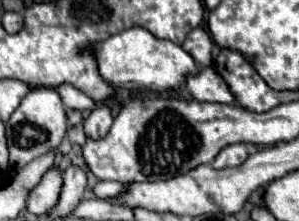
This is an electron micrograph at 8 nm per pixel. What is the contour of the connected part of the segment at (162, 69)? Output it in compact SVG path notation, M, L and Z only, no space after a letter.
M143 27L123 29L117 35L91 43L87 51L91 51L91 55L95 57L99 75L107 83L113 83L115 87L123 87L123 89L157 91L157 93L167 89L177 89L183 87L183 73L195 73L197 69L193 57L185 53L179 45L175 45L173 41L157 39Z

